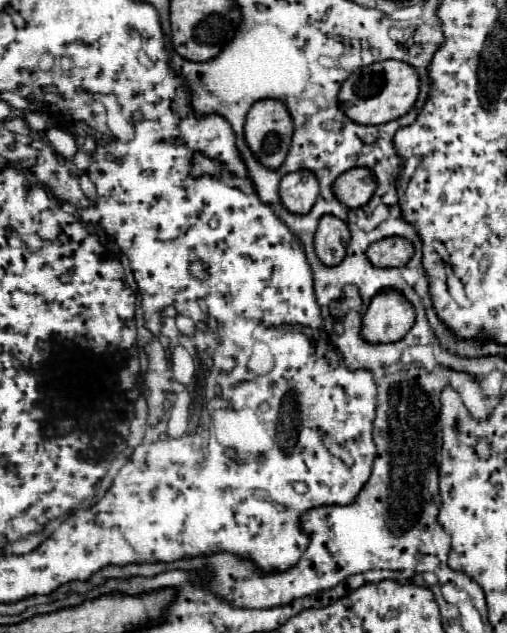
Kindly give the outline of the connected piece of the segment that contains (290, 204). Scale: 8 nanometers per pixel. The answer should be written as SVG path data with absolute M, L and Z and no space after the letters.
M311 170L289 172L281 178L279 194L287 210L293 214L307 214L319 198L319 182Z

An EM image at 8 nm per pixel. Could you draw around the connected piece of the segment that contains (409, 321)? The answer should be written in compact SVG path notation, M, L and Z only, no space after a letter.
M381 290L363 316L361 336L369 342L397 342L415 324L411 302L397 290Z

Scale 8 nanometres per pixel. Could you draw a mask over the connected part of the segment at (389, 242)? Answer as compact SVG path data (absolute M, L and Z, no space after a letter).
M391 236L379 242L373 242L367 250L367 258L371 260L371 264L379 268L393 268L393 266L405 266L411 260L413 252L415 248L409 240Z

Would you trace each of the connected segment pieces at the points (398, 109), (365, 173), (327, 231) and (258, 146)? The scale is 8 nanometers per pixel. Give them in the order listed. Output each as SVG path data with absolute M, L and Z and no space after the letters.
M383 60L355 70L341 86L339 102L343 112L357 124L385 124L405 116L417 102L421 80L417 70L399 60Z
M351 168L335 180L333 190L347 208L361 208L371 200L375 186L377 182L369 168Z
M325 214L319 220L319 228L315 234L315 250L321 262L327 266L339 264L347 254L347 242L349 242L347 222L331 214Z
M259 100L251 106L245 124L245 140L267 168L279 168L293 138L293 118L279 100Z

